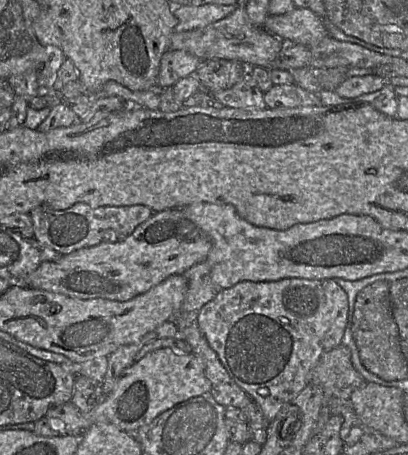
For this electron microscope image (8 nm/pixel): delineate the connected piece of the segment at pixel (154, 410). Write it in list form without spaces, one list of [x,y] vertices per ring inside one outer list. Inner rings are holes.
[[[160,348],[148,352],[126,368],[117,379],[114,389],[103,396],[91,411],[82,412],[69,401],[49,408],[45,417],[62,421],[63,430],[60,434],[81,436],[98,422],[111,423],[124,432],[135,433],[162,412],[192,397],[210,393],[210,390],[211,384],[205,375],[203,364],[195,354]]]

